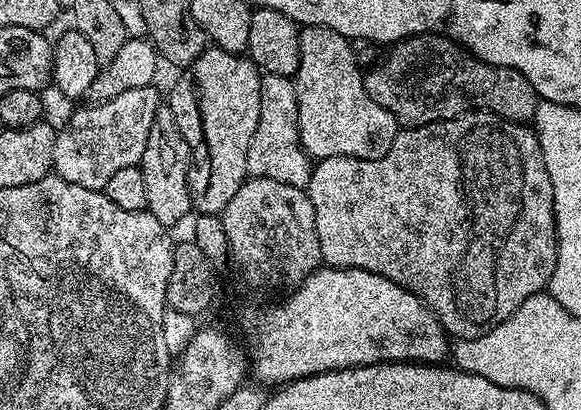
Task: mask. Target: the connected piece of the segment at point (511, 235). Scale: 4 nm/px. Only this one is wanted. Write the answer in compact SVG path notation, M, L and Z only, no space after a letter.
M467 110L456 118L425 124L419 128L402 128L396 134L388 154L375 160L361 160L351 156L333 156L313 165L308 185L312 210L316 214L316 234L320 238L320 254L332 268L355 268L380 274L396 286L416 294L434 312L451 337L471 340L488 334L500 322L504 322L532 294L543 291L549 285L557 266L557 222L554 220L552 182L545 170L540 142L533 127L522 122L506 120L494 112Z

